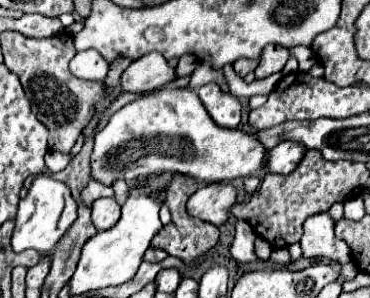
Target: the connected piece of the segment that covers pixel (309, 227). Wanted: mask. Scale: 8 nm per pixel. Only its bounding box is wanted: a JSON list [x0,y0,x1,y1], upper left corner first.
[301,213,351,265]

